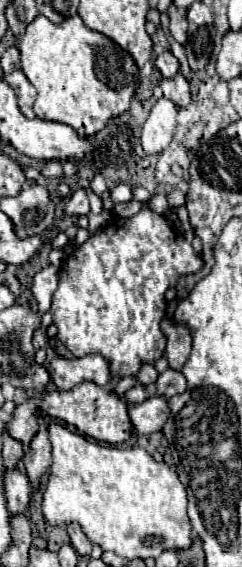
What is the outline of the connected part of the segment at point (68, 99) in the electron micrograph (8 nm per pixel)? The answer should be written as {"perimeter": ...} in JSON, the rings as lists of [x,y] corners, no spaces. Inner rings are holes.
{"perimeter":[[[37,16],[27,26],[25,34],[19,38],[19,52],[21,52],[21,70],[37,90],[36,116],[49,122],[67,124],[75,128],[79,136],[91,136],[99,132],[109,122],[109,118],[129,110],[131,96],[139,86],[139,70],[133,64],[133,60],[111,40],[107,40],[99,32],[85,28],[79,16],[71,16],[61,24],[53,24],[45,16]]]}

